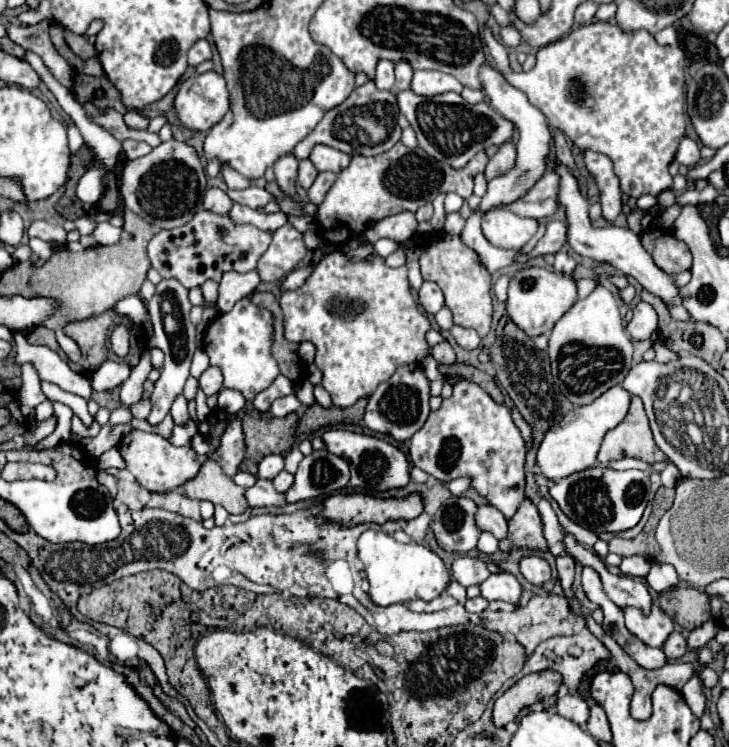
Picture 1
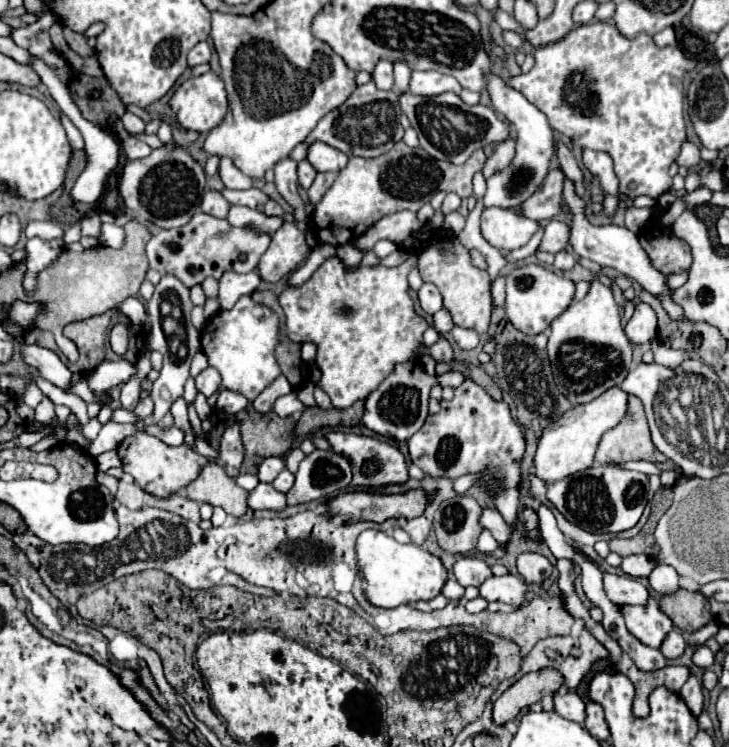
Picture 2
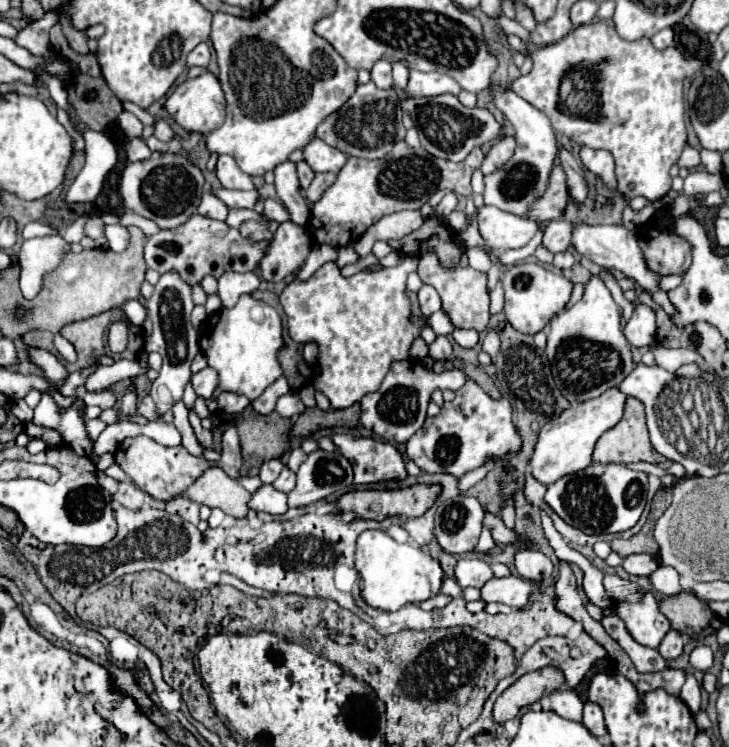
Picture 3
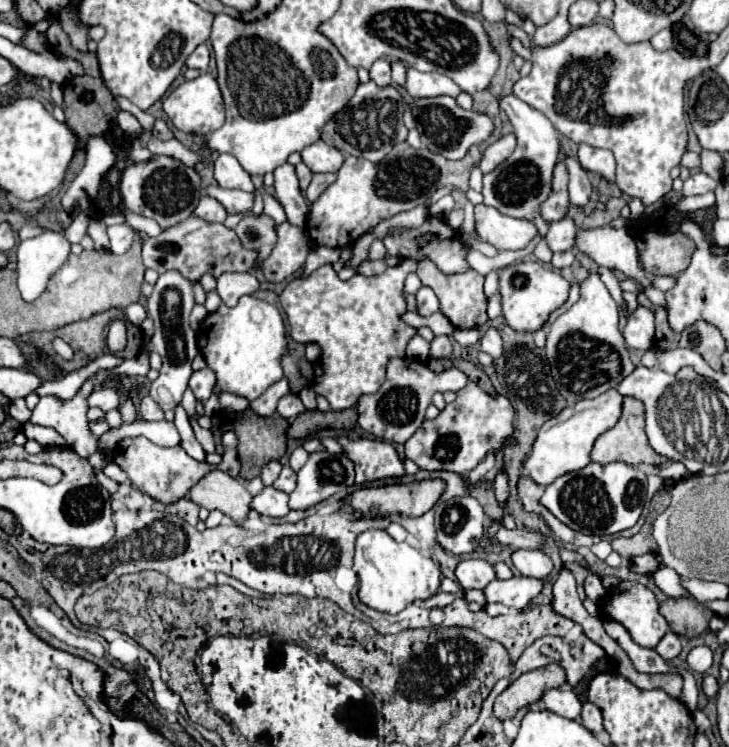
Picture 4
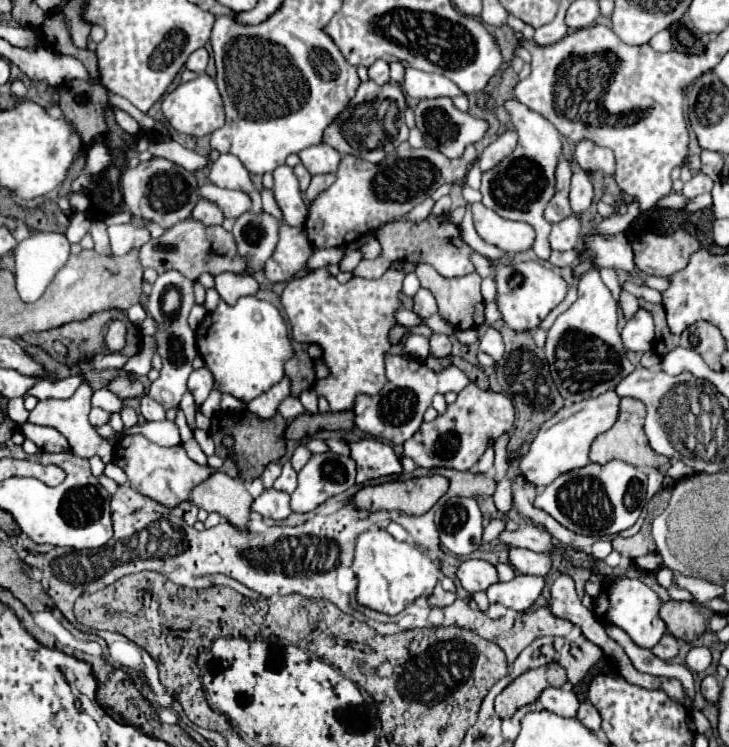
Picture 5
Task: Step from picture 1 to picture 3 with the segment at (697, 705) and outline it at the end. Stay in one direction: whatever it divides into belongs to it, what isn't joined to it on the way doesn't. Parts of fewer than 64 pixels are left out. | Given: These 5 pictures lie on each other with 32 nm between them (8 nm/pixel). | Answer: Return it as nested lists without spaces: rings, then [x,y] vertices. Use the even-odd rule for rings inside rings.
[[[688,674],[686,684],[682,686],[680,698],[686,702],[686,706],[690,708],[692,714],[698,714],[698,712],[700,712],[700,702],[702,702],[702,696],[700,696],[700,684],[698,684],[698,680],[696,680],[692,674]]]

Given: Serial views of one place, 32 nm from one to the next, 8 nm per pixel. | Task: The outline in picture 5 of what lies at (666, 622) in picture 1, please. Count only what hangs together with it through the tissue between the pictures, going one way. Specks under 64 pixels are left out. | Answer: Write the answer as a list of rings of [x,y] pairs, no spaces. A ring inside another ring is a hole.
[[[618,578],[612,584],[608,584],[604,590],[608,590],[608,594],[604,598],[594,600],[596,604],[596,618],[598,614],[602,616],[604,622],[612,622],[620,628],[624,628],[628,632],[628,636],[642,648],[654,648],[658,644],[658,640],[666,634],[666,624],[658,614],[660,608],[660,598],[656,596],[656,592],[652,592],[646,584],[642,584],[640,580],[628,580],[628,578]]]

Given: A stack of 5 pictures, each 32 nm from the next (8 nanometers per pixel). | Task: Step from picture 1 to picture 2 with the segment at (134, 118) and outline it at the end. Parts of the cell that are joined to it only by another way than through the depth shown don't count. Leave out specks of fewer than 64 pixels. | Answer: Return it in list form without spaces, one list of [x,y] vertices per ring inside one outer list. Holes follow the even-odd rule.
[[[126,112],[122,116],[122,122],[124,122],[124,128],[130,132],[130,134],[136,134],[136,132],[142,132],[146,128],[146,122],[142,118],[138,118],[136,114],[132,112]]]

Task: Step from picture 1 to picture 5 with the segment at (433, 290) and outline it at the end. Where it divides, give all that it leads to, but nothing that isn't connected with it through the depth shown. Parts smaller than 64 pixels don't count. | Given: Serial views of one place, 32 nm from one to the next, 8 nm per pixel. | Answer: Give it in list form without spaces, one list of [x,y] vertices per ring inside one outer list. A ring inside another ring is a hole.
[[[420,288],[414,296],[414,312],[420,316],[420,318],[428,318],[432,314],[438,312],[436,308],[436,298],[432,296],[432,292],[428,292],[428,288]]]

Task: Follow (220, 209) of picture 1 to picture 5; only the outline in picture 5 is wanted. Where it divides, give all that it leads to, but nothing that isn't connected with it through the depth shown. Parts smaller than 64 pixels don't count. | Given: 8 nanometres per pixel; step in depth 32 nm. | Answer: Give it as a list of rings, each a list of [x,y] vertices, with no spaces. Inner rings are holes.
[[[200,200],[192,212],[192,218],[204,222],[204,224],[222,224],[224,222],[224,212],[216,208],[210,200]]]

